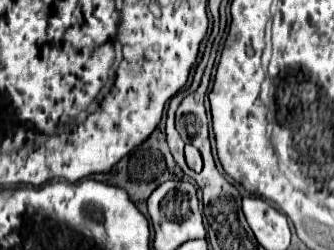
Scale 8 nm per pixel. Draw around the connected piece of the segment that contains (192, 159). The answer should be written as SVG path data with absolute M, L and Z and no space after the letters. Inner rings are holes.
M185 145L185 159L187 159L187 165L189 165L195 173L201 171L203 161L201 161L201 153L199 153L199 149L195 149L193 145Z

